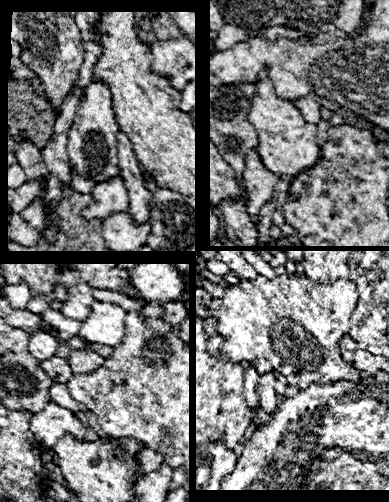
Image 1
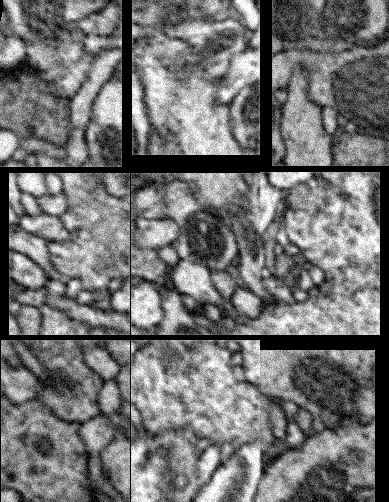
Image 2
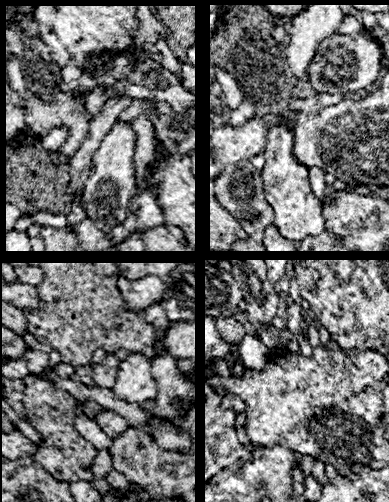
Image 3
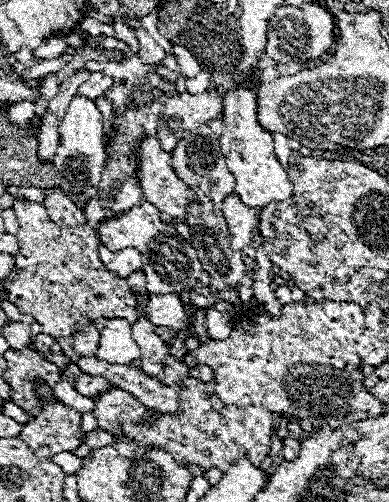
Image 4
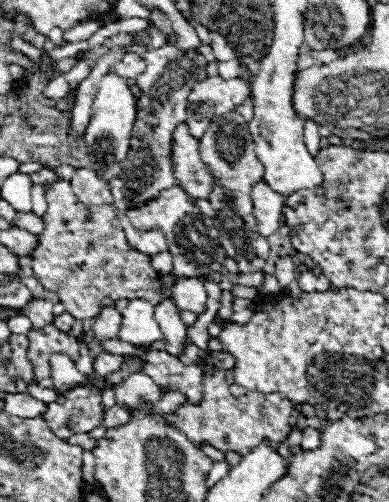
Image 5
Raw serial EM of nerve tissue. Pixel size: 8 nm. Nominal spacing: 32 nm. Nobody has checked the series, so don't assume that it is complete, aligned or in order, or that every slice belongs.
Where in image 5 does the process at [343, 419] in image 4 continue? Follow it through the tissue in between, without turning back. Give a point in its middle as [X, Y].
[327, 350]

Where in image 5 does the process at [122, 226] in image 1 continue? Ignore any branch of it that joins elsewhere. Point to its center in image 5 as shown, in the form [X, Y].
[171, 74]

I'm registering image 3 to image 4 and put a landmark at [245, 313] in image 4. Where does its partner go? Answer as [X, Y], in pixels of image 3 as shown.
[279, 345]

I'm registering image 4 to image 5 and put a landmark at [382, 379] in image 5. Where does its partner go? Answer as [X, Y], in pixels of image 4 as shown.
[362, 387]

